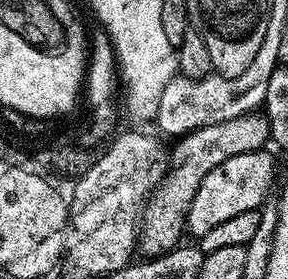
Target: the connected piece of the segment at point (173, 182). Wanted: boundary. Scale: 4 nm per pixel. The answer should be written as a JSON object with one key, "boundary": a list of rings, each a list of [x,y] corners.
{"boundary":[[[261,110],[250,111],[247,115],[201,127],[181,136],[174,147],[178,164],[165,172],[162,182],[155,187],[143,210],[137,241],[141,254],[143,251],[146,257],[163,255],[179,246],[186,231],[186,214],[192,205],[192,197],[196,197],[196,189],[200,189],[200,181],[204,181],[204,177],[208,177],[216,165],[228,161],[228,157],[263,150],[270,142],[270,125]]]}

